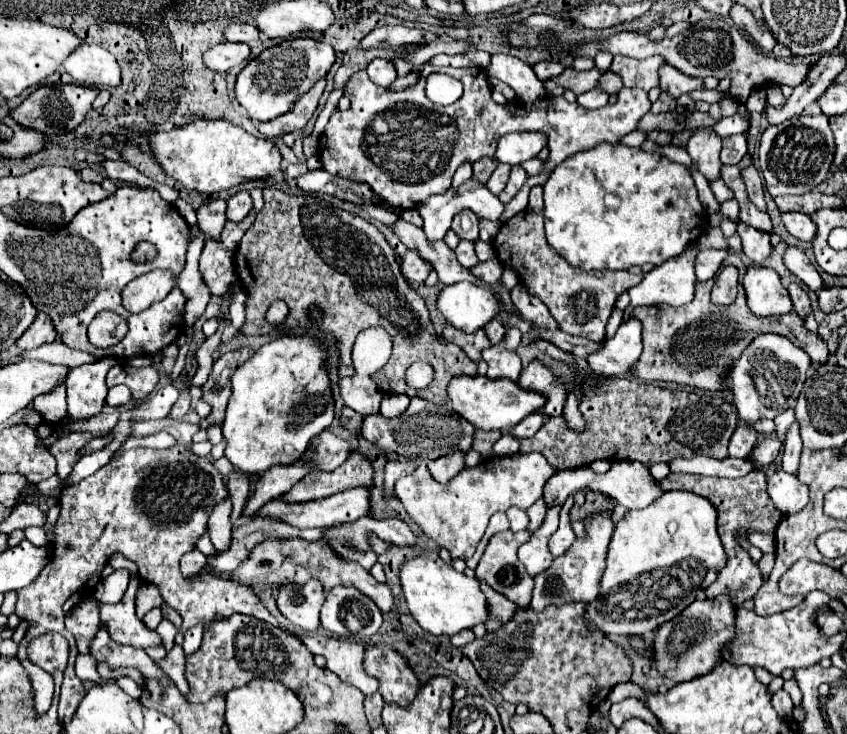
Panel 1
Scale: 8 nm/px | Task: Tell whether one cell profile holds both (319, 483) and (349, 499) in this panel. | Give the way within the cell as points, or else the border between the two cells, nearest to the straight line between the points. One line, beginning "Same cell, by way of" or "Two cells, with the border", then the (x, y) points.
Two cells, with the border (281, 499), (291, 503), (302, 503), (327, 498), (332, 496), (332, 494), (338, 494), (338, 492), (344, 492), (344, 490), (352, 488), (370, 487)

